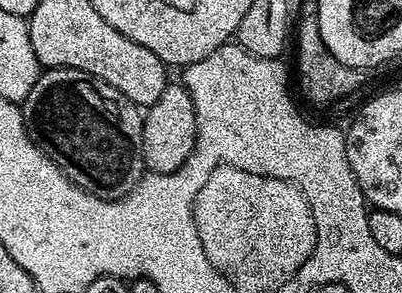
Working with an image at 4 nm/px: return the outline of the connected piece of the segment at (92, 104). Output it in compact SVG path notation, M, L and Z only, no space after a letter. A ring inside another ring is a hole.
M53 67L40 74L37 85L29 89L29 97L21 104L23 127L27 136L38 145L55 164L65 171L78 187L83 187L99 199L120 199L139 183L145 174L143 165L144 112L125 93L113 89L109 81L81 73L81 69Z

